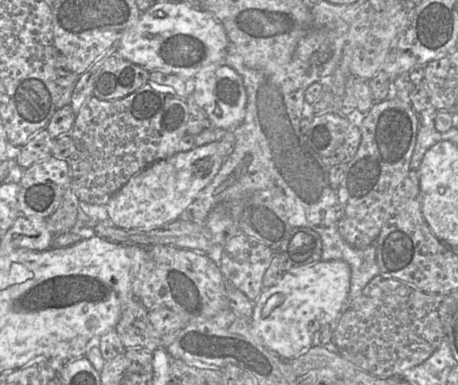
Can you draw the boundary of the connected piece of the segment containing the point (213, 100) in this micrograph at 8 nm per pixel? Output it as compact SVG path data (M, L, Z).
M212 63L204 67L191 80L193 96L207 114L213 128L233 131L243 121L246 113L247 94L242 77L226 63Z

